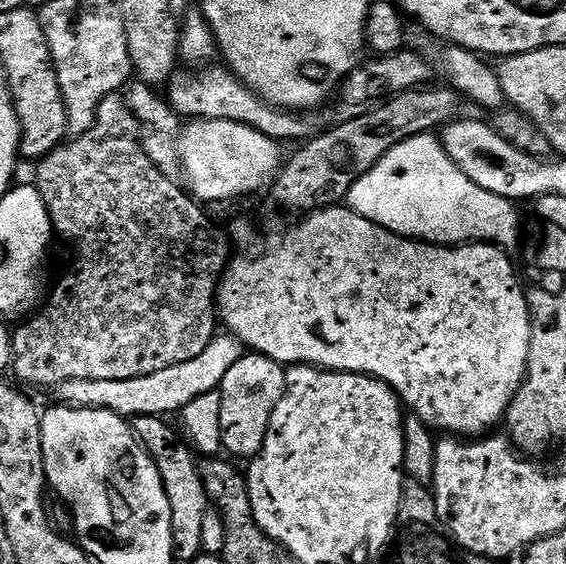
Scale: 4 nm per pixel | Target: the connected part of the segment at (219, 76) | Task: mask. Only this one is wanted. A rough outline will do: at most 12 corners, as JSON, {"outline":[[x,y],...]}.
{"outline":[[228,67],[178,69],[182,120],[226,119],[282,145],[321,134],[312,114],[268,103]]}

